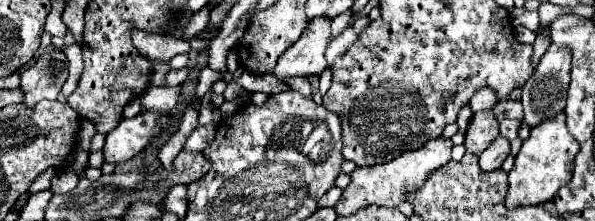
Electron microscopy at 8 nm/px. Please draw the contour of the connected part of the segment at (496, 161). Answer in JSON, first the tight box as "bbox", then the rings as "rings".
{"bbox":[479,137,509,171],"rings":[[[497,137],[481,155],[479,165],[483,171],[495,171],[501,167],[505,157],[509,155],[509,141],[505,137]]]}

